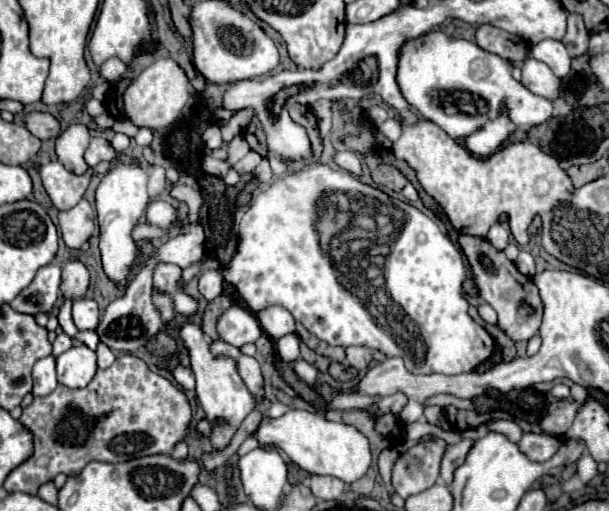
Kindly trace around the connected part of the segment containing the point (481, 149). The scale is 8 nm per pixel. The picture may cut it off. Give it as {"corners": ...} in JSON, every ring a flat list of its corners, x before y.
{"corners":[[506,102,500,104,500,114,496,120,486,122,480,126,476,132,466,136,466,148,480,158,492,156,506,140,508,136,516,130,516,124,508,118,506,114]]}

